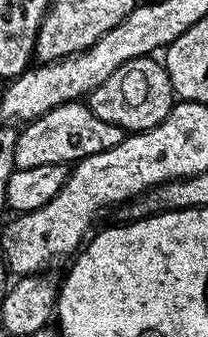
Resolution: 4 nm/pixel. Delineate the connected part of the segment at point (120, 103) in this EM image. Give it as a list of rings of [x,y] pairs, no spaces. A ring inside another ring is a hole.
[[[140,56],[131,62],[123,62],[107,82],[88,93],[87,103],[103,122],[111,122],[132,134],[159,126],[159,122],[171,114],[175,97],[164,63],[153,56]]]

